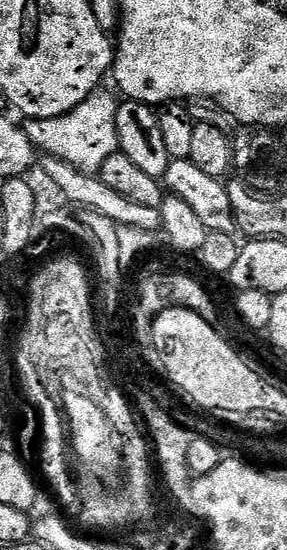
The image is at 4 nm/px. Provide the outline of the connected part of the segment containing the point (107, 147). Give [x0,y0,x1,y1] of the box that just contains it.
[23,89,120,175]

